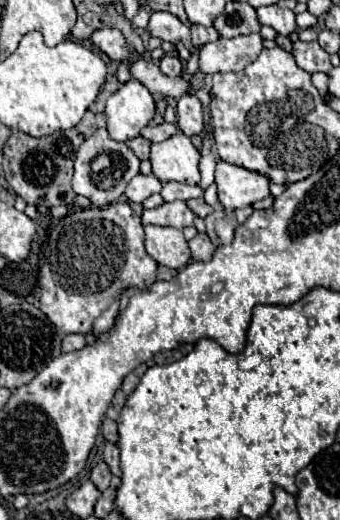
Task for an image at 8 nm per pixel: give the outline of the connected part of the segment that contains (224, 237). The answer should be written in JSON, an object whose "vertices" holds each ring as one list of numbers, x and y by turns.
{"vertices":[[217,207,213,213,209,213,205,217,205,225,207,225,207,235,213,245,219,247,219,245,229,245,233,241,235,219,223,207]]}

